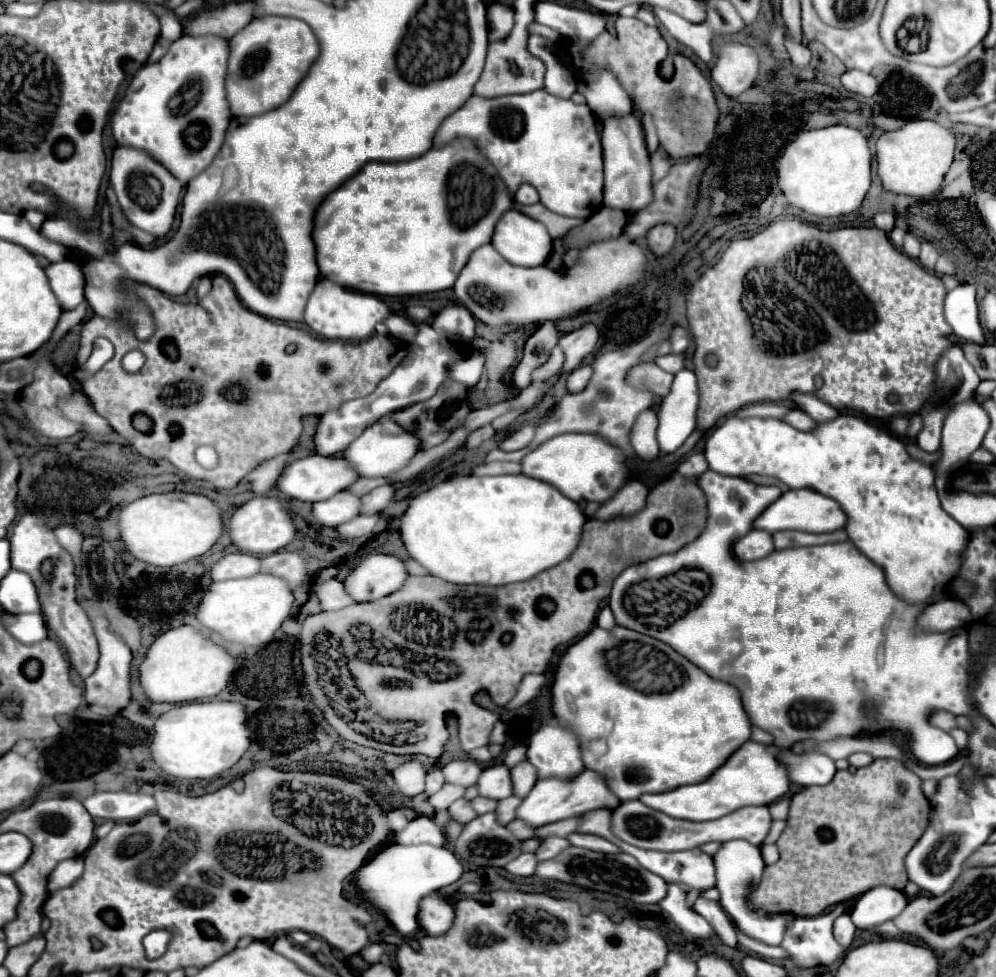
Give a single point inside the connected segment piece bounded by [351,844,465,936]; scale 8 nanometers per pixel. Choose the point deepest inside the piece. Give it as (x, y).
(398, 877)

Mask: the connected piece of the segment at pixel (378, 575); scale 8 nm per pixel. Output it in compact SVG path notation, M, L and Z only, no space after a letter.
M367 554L343 580L347 592L357 602L371 602L385 598L401 588L407 578L407 568L401 558L389 554Z

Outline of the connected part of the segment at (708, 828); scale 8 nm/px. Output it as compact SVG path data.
M639 800L621 802L613 810L613 834L633 846L645 848L645 850L661 850L661 852L677 852L677 850L689 850L697 848L707 842L729 842L729 840L747 840L751 844L761 846L765 836L771 828L771 814L767 806L747 806L733 814L727 814L725 818L711 820L711 822L689 822L689 820L675 820L663 812L657 812L649 806L645 806Z

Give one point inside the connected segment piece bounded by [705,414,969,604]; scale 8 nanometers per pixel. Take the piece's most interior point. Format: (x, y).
(894, 517)

